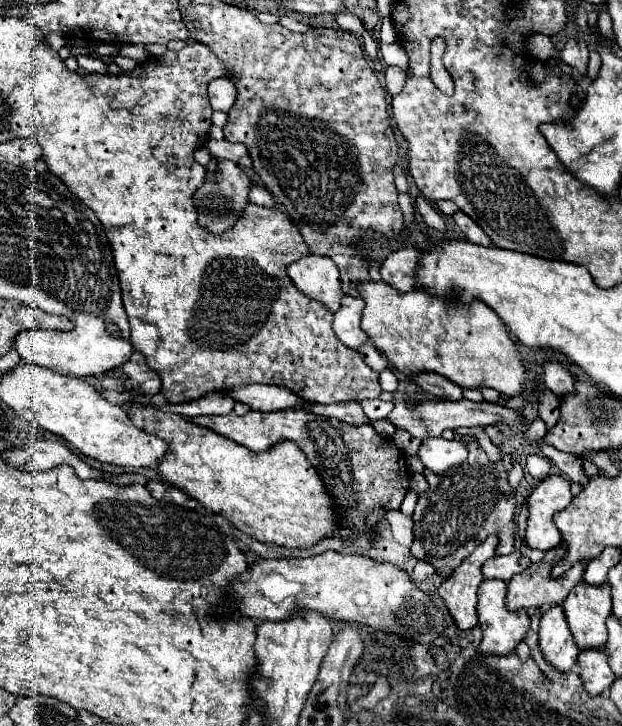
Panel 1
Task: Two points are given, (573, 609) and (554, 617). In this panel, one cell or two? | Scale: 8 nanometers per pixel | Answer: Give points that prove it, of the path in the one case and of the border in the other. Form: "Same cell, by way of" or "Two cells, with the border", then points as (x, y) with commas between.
Two cells, with the border (563, 606), (568, 627), (581, 652)

